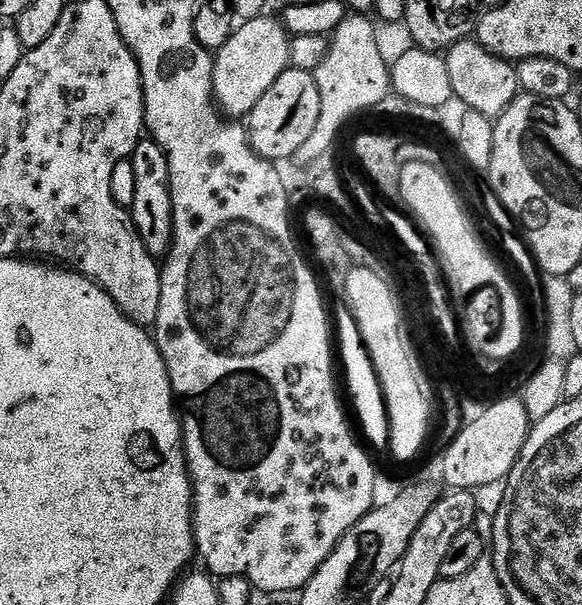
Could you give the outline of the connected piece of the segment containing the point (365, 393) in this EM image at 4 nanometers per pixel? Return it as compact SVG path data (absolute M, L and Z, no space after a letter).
M347 301L340 303L337 314L335 310L335 334L339 339L339 354L345 357L345 374L349 377L349 394L353 397L353 406L357 409L357 418L361 421L360 433L365 433L364 441L374 451L389 450L389 413L385 407L385 398L381 395L381 382L375 372L373 349L369 346L369 338L365 338L365 330L361 330L361 318L351 309Z

